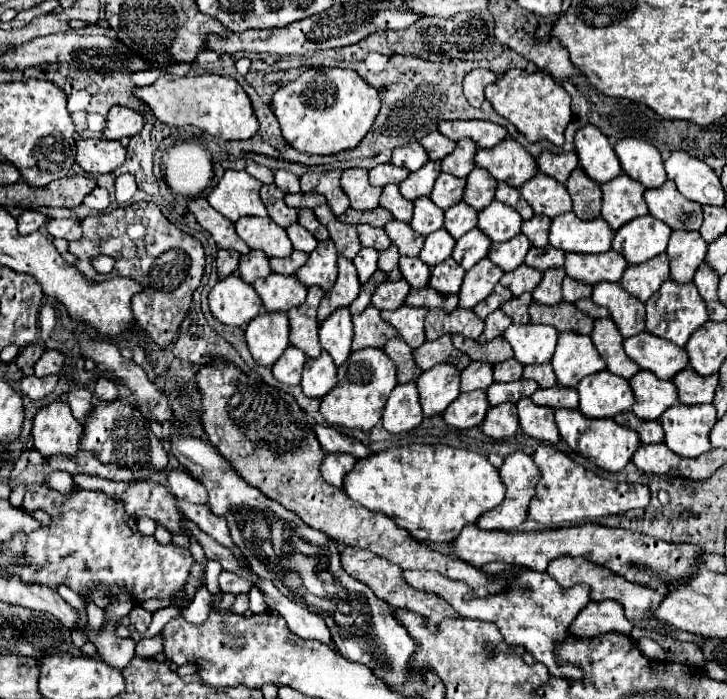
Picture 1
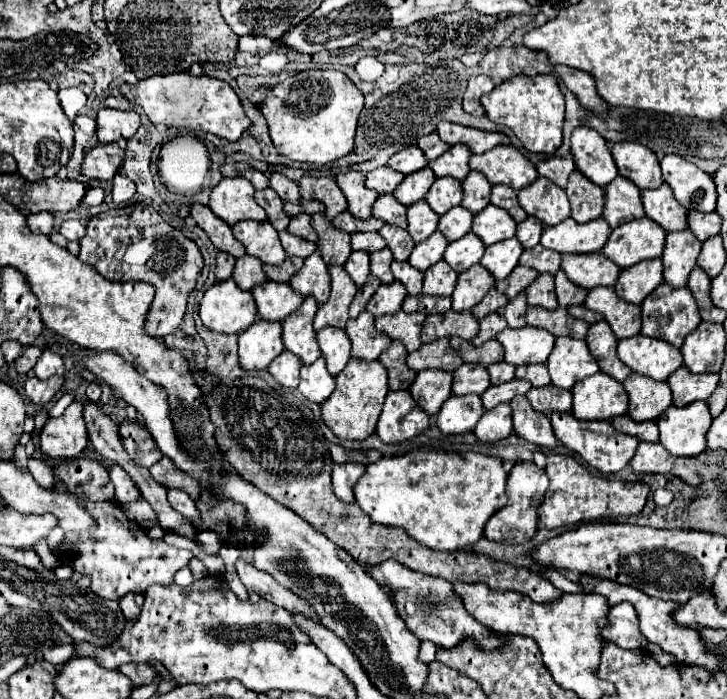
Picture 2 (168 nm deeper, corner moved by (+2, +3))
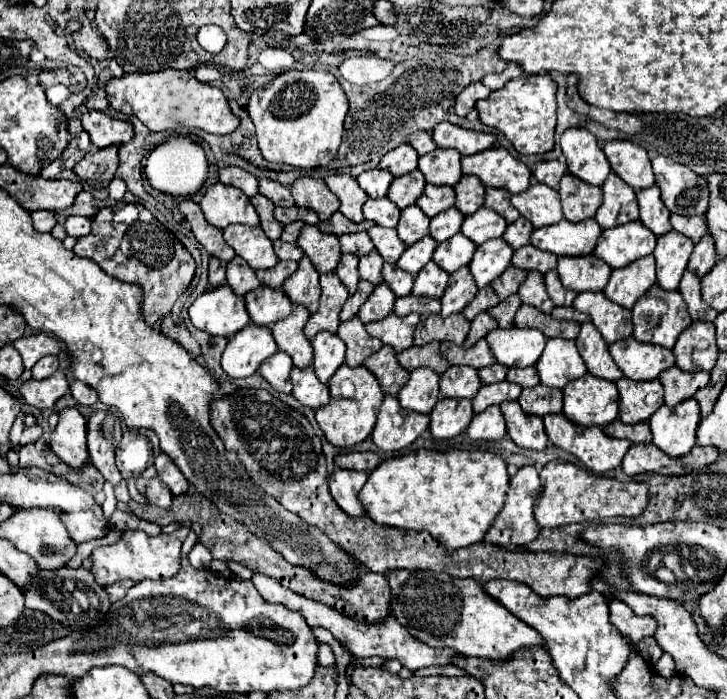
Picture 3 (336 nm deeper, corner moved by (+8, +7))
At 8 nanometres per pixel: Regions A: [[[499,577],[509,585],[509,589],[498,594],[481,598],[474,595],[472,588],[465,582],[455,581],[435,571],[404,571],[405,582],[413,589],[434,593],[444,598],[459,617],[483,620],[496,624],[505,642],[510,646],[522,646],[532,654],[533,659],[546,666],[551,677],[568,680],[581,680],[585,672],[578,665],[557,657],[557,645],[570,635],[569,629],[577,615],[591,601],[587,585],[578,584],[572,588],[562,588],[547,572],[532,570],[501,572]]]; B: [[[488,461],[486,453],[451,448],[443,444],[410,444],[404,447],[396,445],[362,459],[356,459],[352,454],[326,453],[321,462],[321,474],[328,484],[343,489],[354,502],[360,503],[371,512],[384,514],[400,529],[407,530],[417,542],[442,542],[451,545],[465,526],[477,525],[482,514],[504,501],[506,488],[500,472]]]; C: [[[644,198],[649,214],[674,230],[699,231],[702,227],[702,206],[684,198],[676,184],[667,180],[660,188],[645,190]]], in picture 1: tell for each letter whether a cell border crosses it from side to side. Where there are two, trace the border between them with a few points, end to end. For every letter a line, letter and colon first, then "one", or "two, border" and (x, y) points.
A: one
B: two, border (357, 459), (352, 469), (343, 478), (343, 488)
C: one

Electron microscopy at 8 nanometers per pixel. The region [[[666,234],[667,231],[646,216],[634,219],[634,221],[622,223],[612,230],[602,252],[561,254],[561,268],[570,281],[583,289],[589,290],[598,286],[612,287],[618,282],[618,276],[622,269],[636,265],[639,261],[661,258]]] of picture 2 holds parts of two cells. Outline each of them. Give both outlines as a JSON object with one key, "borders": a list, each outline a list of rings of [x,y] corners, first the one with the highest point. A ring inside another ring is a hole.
{"borders":[[[[644,216],[622,223],[608,237],[602,252],[614,261],[620,270],[636,265],[639,261],[661,258],[667,231],[658,223]]],[[[600,251],[563,253],[561,268],[570,281],[587,290],[598,286],[615,286],[621,272],[620,267]]]]}

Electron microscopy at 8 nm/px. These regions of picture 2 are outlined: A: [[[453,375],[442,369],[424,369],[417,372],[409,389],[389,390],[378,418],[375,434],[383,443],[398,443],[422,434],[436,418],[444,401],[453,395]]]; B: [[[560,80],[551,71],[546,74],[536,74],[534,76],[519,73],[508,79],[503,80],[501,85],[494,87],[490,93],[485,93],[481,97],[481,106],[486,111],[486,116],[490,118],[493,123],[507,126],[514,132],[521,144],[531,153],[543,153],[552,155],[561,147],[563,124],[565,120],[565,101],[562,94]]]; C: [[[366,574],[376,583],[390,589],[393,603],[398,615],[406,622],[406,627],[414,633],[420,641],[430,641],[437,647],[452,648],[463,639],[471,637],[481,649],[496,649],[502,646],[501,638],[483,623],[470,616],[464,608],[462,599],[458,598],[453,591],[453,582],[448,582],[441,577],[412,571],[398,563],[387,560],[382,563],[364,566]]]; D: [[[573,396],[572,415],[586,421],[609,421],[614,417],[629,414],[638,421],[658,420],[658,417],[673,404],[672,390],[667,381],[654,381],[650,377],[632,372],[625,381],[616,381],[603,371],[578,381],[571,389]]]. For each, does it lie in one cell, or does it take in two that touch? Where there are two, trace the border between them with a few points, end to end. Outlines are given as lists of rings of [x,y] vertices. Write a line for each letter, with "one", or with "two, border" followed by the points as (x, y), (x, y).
A: two, border (409, 389), (413, 400), (428, 415), (433, 417)
B: one
C: one
D: two, border (623, 382), (622, 386), (628, 398), (627, 413)

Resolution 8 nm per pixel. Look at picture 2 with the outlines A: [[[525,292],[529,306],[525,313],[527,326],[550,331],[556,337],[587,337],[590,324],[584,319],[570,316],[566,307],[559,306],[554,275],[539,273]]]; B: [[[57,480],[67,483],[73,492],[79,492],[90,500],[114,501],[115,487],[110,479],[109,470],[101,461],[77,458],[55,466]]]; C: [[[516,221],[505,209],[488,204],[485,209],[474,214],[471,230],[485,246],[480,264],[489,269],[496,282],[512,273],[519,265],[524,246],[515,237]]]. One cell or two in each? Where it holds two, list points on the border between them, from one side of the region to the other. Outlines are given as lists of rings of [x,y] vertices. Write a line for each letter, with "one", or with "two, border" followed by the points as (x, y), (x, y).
A: two, border (529, 306), (538, 305), (546, 308), (558, 306)
B: one
C: two, border (514, 237), (511, 236), (498, 240), (485, 246)

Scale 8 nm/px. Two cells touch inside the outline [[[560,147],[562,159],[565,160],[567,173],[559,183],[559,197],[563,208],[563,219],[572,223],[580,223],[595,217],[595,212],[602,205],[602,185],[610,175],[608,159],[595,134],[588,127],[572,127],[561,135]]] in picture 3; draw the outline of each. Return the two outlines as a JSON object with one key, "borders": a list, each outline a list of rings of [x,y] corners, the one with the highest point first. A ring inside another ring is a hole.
{"borders":[[[[572,127],[564,131],[559,143],[567,172],[578,180],[602,188],[611,167],[595,134],[588,127]]],[[[568,172],[560,180],[559,197],[563,219],[572,223],[580,223],[595,217],[595,212],[603,200],[600,187],[578,180]]]]}

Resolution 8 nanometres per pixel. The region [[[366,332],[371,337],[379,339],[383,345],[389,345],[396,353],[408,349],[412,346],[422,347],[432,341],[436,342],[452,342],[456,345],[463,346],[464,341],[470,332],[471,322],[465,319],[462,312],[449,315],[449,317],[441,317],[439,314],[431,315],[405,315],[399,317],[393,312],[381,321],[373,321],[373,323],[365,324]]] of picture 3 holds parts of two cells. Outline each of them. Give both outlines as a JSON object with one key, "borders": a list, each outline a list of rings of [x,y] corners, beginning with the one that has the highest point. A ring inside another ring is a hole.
{"borders":[[[[392,312],[381,321],[365,324],[365,329],[371,337],[379,339],[383,345],[389,345],[396,353],[401,353],[413,346],[414,331],[420,318],[417,314],[399,317]]],[[[462,312],[446,318],[439,314],[423,315],[414,331],[413,346],[422,347],[432,341],[452,342],[463,346],[470,329],[471,322],[465,319]]]]}

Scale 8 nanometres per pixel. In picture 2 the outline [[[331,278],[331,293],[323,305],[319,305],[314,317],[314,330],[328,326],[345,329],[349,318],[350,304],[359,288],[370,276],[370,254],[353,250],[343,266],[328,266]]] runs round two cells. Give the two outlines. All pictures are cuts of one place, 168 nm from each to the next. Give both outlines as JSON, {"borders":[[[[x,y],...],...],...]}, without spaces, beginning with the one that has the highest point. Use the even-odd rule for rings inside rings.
{"borders":[[[[353,250],[343,265],[352,281],[358,288],[364,286],[366,278],[370,276],[370,254],[367,251]]],[[[330,265],[328,272],[331,278],[331,293],[326,302],[319,305],[314,317],[313,326],[317,332],[328,326],[345,329],[350,304],[359,289],[343,266]]]]}

